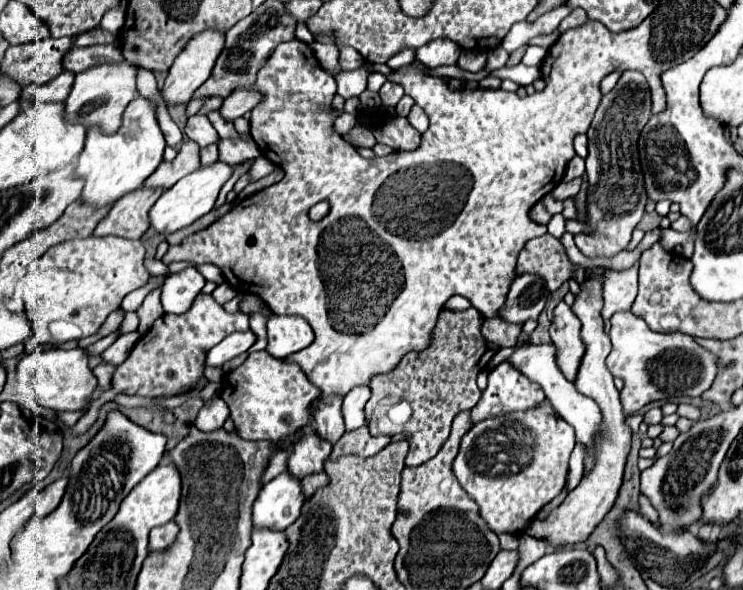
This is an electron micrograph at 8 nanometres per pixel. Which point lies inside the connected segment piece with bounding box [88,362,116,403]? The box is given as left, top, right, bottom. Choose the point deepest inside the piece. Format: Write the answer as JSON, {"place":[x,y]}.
{"place":[104,370]}

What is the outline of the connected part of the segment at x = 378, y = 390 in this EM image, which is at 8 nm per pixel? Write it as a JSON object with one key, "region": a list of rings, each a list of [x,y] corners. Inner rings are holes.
{"region":[[[468,308],[464,312],[446,310],[440,314],[440,320],[434,328],[434,342],[430,350],[424,350],[422,354],[410,352],[406,354],[406,358],[402,358],[394,374],[382,374],[372,378],[370,382],[372,396],[366,402],[366,424],[372,436],[378,434],[408,436],[410,448],[405,466],[420,466],[422,462],[434,458],[450,436],[450,424],[454,416],[460,410],[470,410],[478,402],[482,392],[476,386],[476,376],[482,364],[488,362],[488,358],[492,356],[492,350],[488,354],[486,340],[480,334],[480,324],[482,324],[482,316],[474,308]],[[406,398],[412,406],[412,416],[408,424],[400,428],[390,422],[386,412],[392,404]]]}

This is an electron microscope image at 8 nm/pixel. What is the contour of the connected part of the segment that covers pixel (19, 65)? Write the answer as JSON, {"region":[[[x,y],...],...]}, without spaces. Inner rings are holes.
{"region":[[[78,36],[44,38],[40,42],[10,46],[2,60],[2,70],[20,86],[46,84],[64,70],[62,60],[66,52],[76,44],[76,38]]]}

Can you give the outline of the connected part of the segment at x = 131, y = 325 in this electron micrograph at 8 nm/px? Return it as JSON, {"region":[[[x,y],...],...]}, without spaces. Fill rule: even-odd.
{"region":[[[127,312],[124,315],[123,322],[120,326],[120,334],[137,331],[139,326],[139,318],[136,312]]]}

